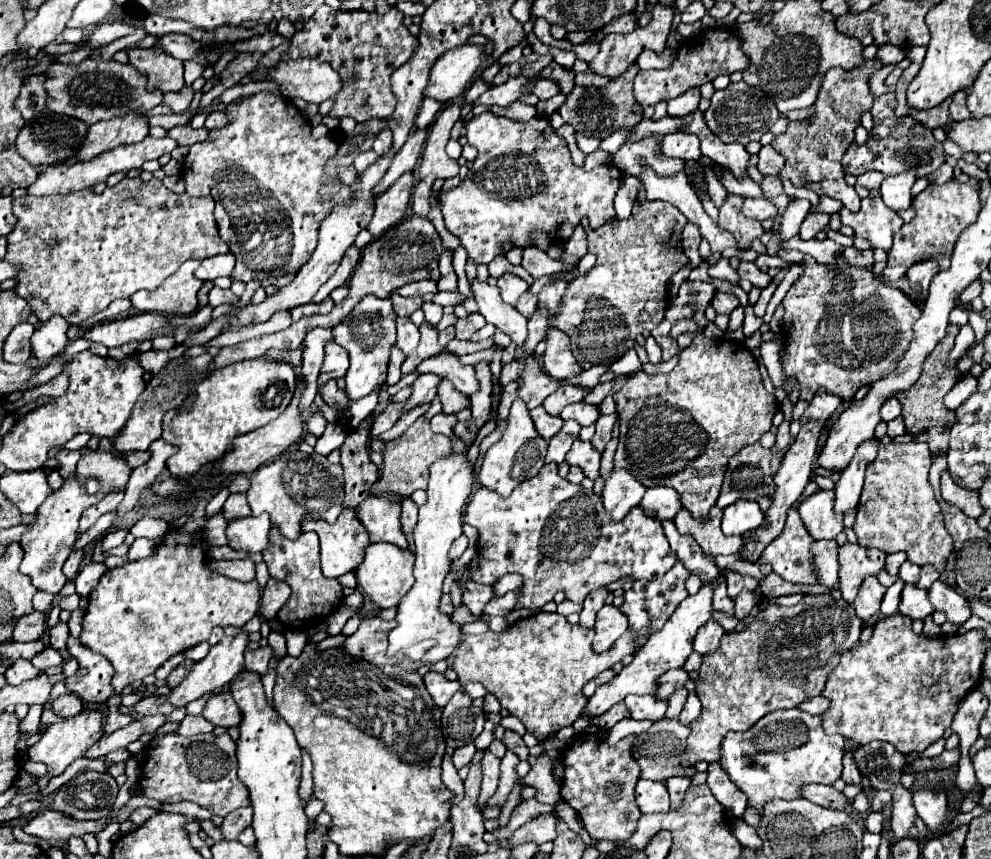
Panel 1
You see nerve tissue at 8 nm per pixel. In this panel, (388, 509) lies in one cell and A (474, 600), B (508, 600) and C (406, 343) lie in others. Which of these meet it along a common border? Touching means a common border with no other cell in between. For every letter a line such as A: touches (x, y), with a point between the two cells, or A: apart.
A: apart
B: apart
C: apart

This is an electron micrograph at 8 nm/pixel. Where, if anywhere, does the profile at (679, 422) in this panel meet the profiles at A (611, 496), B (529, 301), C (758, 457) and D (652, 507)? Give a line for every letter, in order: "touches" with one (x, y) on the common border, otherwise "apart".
A: touches (632, 475)
B: apart
C: touches (726, 468)
D: touches (671, 488)

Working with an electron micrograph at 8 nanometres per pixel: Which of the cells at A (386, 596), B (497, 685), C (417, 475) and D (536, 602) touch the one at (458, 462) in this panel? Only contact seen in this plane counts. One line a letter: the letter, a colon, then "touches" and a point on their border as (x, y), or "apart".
A: touches (414, 579)
B: touches (456, 648)
C: touches (431, 465)
D: touches (464, 508)

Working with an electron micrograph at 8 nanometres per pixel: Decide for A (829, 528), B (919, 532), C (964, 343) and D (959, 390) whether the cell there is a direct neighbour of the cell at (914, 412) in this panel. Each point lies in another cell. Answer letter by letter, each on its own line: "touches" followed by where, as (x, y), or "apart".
A: apart
B: touches (926, 445)
C: touches (953, 347)
D: touches (947, 393)

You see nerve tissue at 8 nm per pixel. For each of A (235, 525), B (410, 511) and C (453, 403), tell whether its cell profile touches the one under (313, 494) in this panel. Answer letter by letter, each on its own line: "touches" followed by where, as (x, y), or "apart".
A: touches (264, 513)
B: apart
C: apart

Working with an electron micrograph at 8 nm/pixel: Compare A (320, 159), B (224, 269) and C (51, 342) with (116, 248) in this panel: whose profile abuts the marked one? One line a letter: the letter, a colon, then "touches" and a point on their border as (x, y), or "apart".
A: touches (216, 224)
B: touches (215, 254)
C: touches (59, 316)

